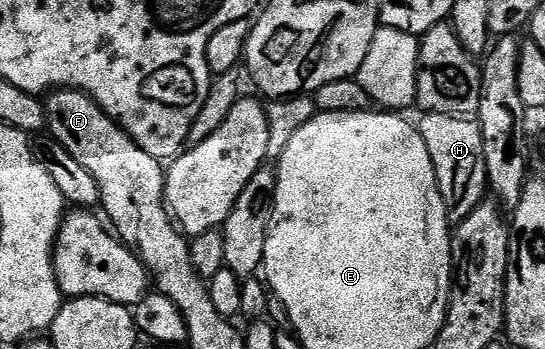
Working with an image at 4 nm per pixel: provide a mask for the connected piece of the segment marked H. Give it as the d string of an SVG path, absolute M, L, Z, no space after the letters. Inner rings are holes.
M459 114L420 115L419 129L427 152L431 152L431 164L439 184L439 192L445 201L450 219L459 223L471 213L480 202L487 198L487 181L485 175L483 136L480 124L469 116Z

